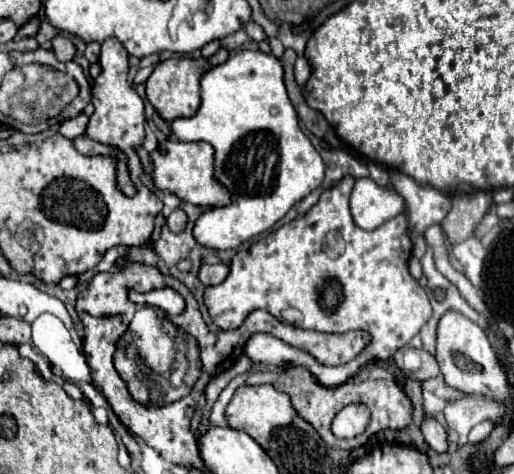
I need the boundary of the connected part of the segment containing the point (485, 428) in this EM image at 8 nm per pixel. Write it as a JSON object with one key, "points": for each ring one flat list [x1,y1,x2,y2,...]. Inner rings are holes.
{"points":[[489,421,479,423,479,425,469,433,469,443,471,443,471,445,479,445,481,441,485,441,485,439,489,437,491,431,493,431,493,425,491,425]]}

